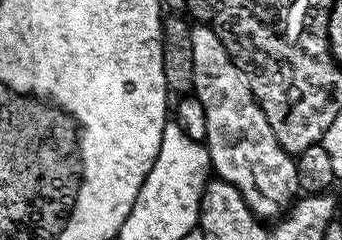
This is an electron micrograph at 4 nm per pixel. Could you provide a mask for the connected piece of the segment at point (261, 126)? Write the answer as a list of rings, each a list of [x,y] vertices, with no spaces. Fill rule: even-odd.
[[[199,22],[191,29],[193,38],[193,95],[205,106],[205,122],[207,123],[206,145],[214,175],[220,180],[229,182],[245,198],[249,210],[264,222],[275,222],[280,219],[295,203],[300,195],[297,182],[296,157],[290,156],[277,142],[273,134],[273,126],[269,126],[269,118],[261,110],[253,90],[249,86],[249,78],[241,74],[241,70],[229,58],[229,50],[217,38],[214,27],[207,22]]]

